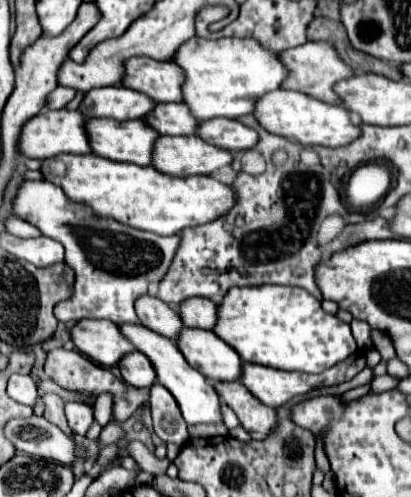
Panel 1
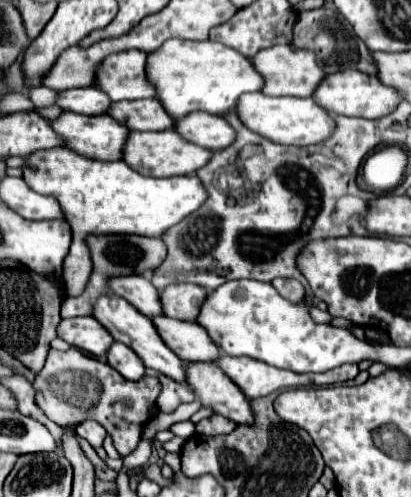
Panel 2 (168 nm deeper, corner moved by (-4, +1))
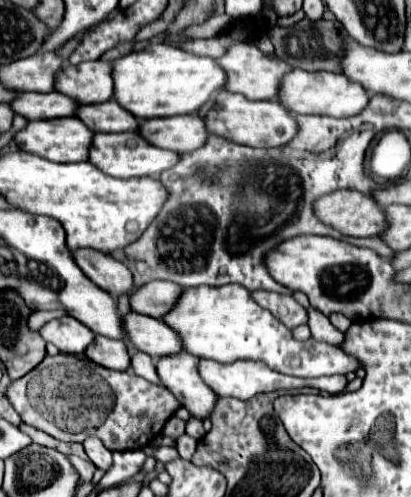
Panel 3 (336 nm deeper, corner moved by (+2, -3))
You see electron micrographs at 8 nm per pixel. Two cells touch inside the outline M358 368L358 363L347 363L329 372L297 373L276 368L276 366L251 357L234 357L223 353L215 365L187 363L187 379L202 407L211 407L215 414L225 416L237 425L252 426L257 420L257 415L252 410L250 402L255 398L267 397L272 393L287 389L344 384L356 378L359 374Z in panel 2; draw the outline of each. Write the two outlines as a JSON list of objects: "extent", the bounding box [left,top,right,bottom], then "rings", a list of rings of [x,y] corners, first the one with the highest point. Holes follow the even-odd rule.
[{"extent":[217,353,359,400],"rings":[[[223,353],[220,355],[220,359],[217,366],[220,366],[221,370],[224,370],[231,378],[232,382],[244,392],[244,395],[248,399],[255,400],[255,398],[267,397],[272,393],[281,392],[287,389],[297,389],[301,387],[328,387],[331,385],[339,385],[340,383],[348,382],[348,380],[353,380],[359,374],[358,363],[347,363],[342,366],[338,366],[329,372],[324,373],[297,373],[291,372],[290,370],[276,368],[271,364],[266,364],[266,362],[261,362],[261,360],[255,360],[254,358],[242,356],[234,357],[228,356],[228,354]]]},{"extent":[187,363,257,425],"rings":[[[187,363],[187,379],[202,407],[211,407],[215,414],[237,425],[255,424],[257,415],[252,410],[251,400],[217,364]]]}]

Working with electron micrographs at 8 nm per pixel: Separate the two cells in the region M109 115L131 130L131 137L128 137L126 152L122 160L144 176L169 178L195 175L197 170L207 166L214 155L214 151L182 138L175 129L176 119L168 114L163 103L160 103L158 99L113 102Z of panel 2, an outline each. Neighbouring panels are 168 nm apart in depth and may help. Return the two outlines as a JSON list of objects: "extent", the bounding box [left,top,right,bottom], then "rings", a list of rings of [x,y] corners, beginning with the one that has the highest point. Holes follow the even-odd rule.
[{"extent":[109,98,177,131],"rings":[[[154,98],[113,102],[109,115],[131,131],[172,130],[177,124],[163,103]]]},{"extent":[122,129,214,178],"rings":[[[176,129],[163,131],[131,131],[128,137],[126,152],[122,160],[136,172],[144,176],[169,178],[172,176],[195,175],[197,170],[203,169],[211,161],[214,151],[198,146],[182,138]]]}]

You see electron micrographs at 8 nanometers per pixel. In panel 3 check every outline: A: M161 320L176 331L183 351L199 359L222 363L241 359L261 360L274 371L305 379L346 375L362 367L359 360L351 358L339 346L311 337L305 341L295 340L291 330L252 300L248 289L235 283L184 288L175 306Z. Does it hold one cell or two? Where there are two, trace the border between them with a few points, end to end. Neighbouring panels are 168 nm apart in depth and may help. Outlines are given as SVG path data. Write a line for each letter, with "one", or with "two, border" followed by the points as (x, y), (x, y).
A: one

